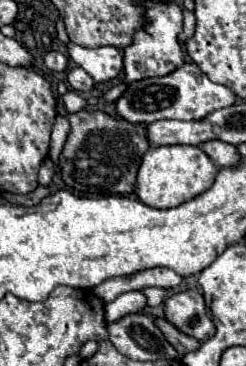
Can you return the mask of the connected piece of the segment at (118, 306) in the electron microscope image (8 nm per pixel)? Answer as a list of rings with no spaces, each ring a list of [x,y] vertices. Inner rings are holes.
[[[136,290],[136,292],[124,292],[116,300],[106,304],[106,322],[114,322],[114,318],[122,318],[122,314],[132,314],[140,312],[146,306],[146,296]]]

